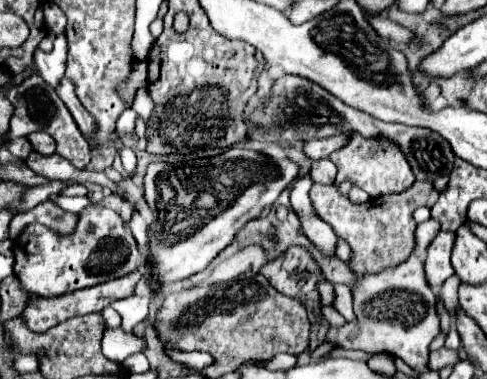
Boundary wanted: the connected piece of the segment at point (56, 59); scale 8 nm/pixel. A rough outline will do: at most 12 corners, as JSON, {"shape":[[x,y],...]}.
{"shape":[[65,35],[57,50],[33,52],[35,68],[43,80],[57,88],[66,69]]}

